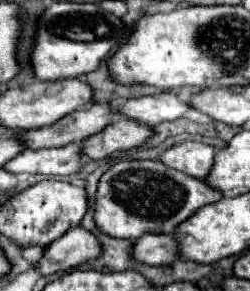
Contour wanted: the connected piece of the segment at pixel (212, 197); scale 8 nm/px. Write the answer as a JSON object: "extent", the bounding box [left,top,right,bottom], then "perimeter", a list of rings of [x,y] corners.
{"extent":[95,161,223,241],"perimeter":[[[119,161],[107,169],[95,195],[95,223],[111,235],[135,241],[145,233],[171,233],[181,221],[189,219],[199,207],[215,203],[223,193],[205,179],[187,177],[177,169],[167,169],[161,161]]]}

